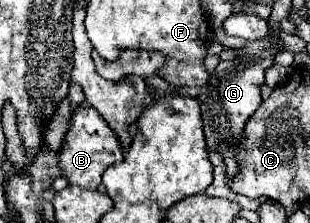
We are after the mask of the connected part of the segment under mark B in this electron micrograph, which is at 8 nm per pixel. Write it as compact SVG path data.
M86 103L78 105L70 117L70 127L60 147L60 153L58 153L58 169L62 177L72 185L78 185L84 189L96 189L100 185L102 171L122 161L122 155L124 151L118 143L118 137L108 127L108 123L102 119L102 115Z

